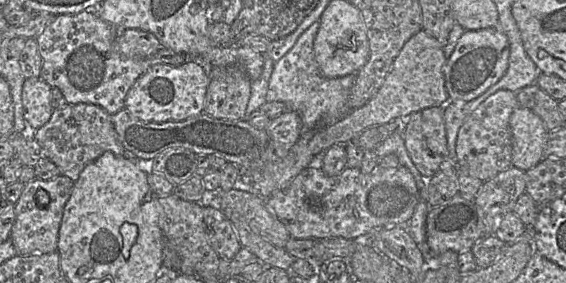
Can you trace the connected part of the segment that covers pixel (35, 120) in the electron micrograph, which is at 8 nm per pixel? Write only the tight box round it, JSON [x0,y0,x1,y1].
[22,78,51,130]

